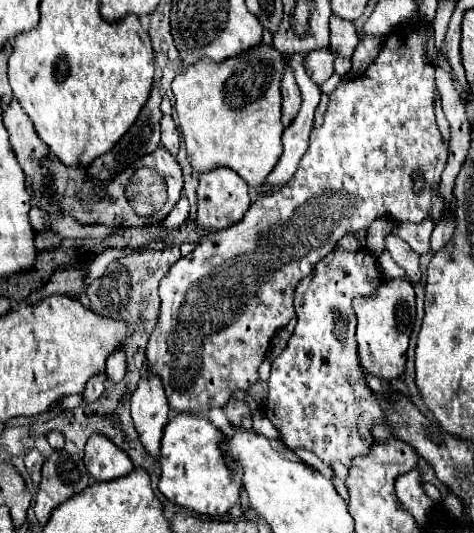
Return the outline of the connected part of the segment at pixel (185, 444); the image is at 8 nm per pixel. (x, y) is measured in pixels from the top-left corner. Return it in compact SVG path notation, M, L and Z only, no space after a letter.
M176 413L166 427L160 447L160 493L176 505L188 507L200 515L222 517L238 503L240 475L232 473L224 461L224 433L202 415Z

